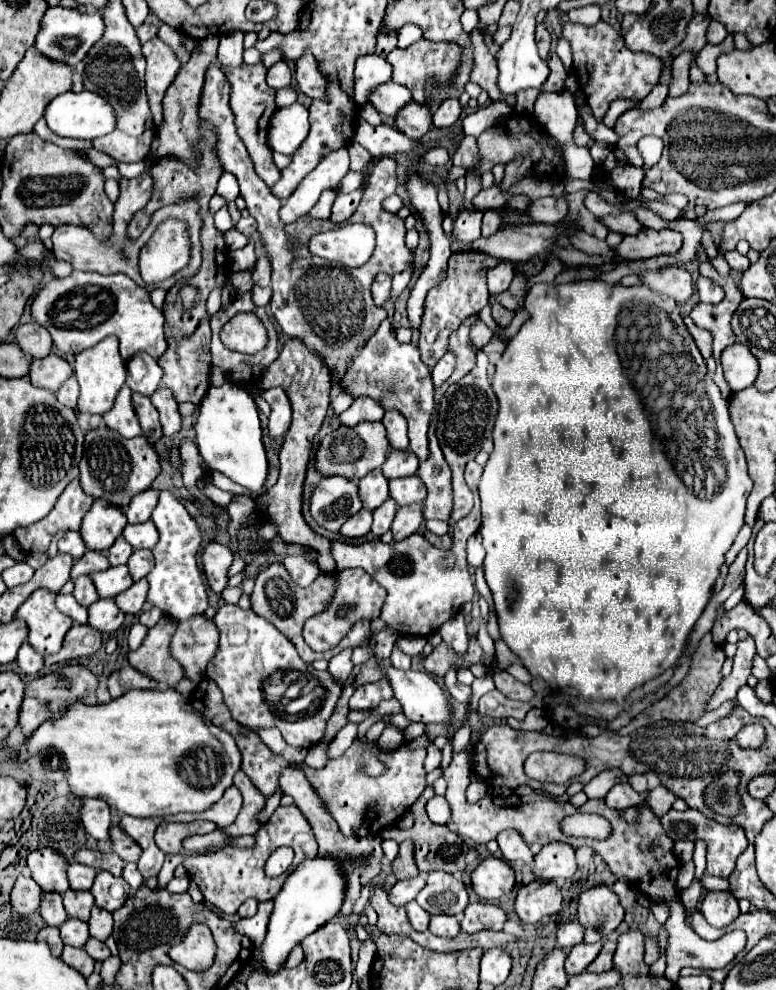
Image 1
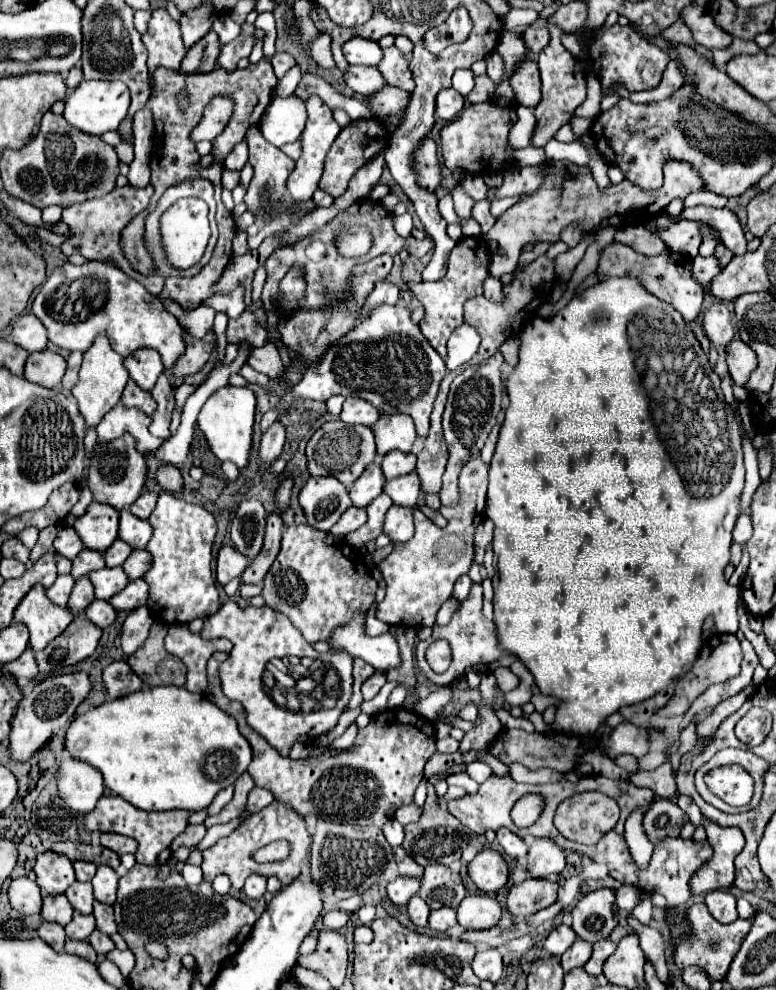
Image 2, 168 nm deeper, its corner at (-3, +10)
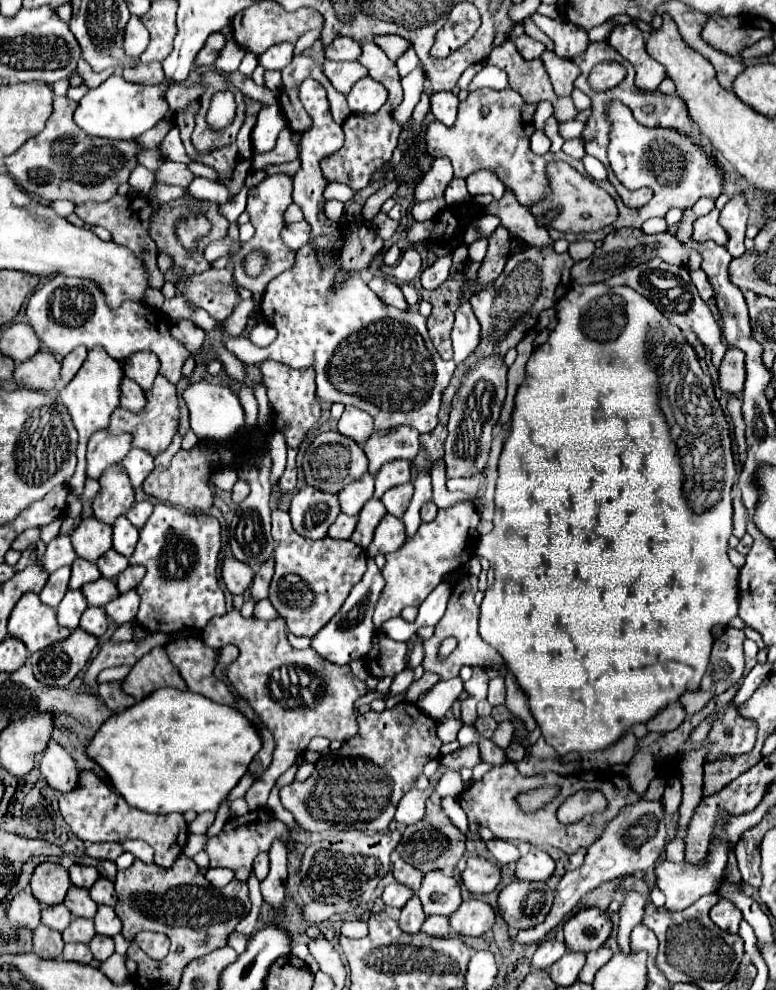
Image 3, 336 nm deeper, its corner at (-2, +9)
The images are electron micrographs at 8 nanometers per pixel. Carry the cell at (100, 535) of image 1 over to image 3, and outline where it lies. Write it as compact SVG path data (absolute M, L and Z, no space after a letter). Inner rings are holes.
M97 517L81 519L75 529L77 531L71 533L71 541L81 559L95 563L105 551L113 547L113 527L99 521Z

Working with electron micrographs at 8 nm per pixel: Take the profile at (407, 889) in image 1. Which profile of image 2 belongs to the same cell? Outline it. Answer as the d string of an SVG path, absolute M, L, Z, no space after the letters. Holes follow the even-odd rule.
M398 876L394 882L390 882L386 886L388 898L396 906L404 906L414 894L418 894L418 888L420 888L420 880L418 878L404 878L404 876Z

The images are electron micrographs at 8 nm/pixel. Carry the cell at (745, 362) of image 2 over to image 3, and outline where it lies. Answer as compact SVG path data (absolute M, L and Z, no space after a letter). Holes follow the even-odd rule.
M727 349L721 369L719 369L719 385L727 393L741 393L745 383L745 355L741 349Z

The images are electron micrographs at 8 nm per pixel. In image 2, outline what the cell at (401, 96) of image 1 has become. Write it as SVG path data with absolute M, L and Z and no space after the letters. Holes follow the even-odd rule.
M348 66L344 72L344 82L358 94L370 94L380 90L386 82L378 68L374 66Z

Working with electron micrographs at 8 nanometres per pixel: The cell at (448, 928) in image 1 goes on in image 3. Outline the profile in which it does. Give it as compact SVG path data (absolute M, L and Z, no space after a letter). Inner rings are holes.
M431 915L431 917L427 917L427 921L423 923L423 931L427 935L433 935L433 937L447 937L451 933L449 917L445 917L445 915Z

